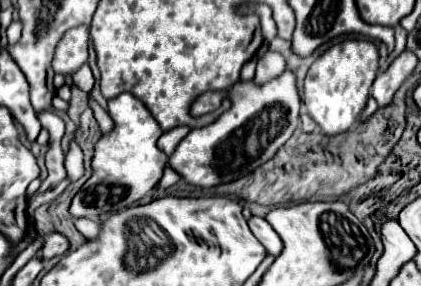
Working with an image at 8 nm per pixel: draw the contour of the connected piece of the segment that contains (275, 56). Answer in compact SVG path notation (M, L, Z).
M268 48L266 54L262 58L258 58L254 80L264 82L264 80L270 80L270 78L276 78L284 68L286 68L284 56L280 52L274 52L274 50Z

